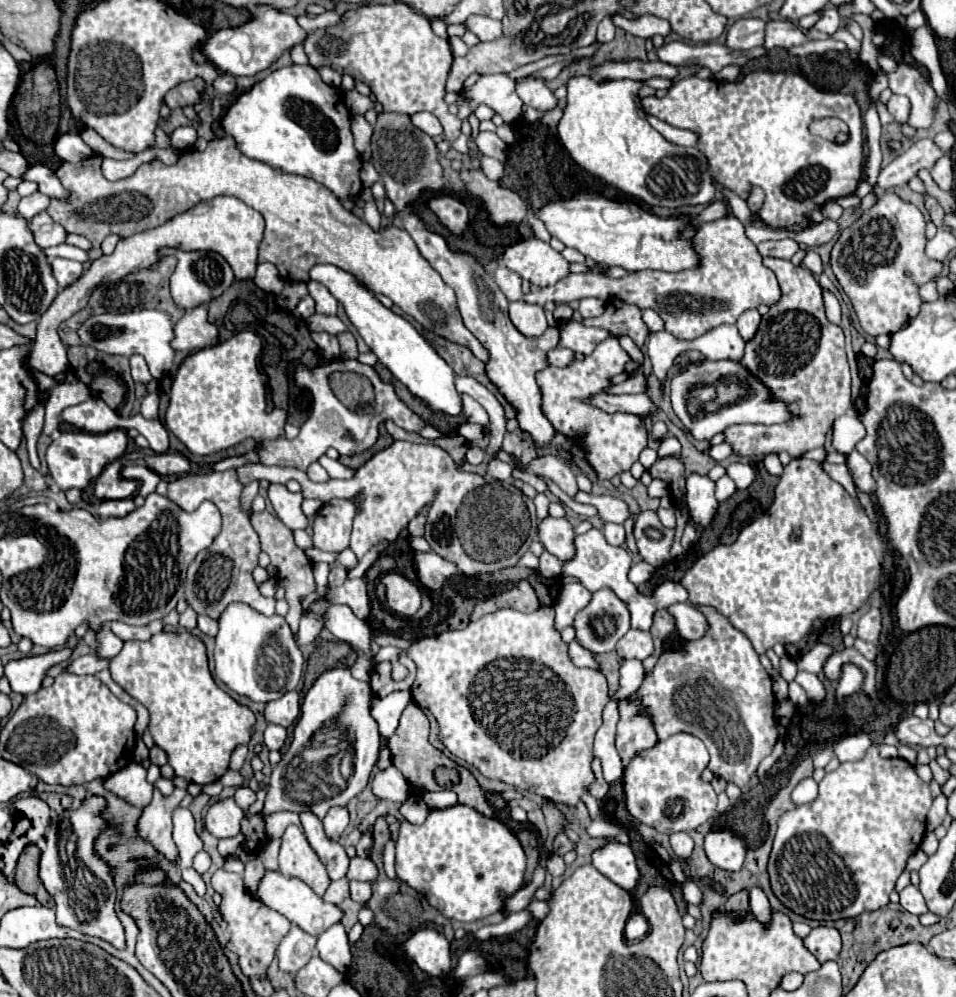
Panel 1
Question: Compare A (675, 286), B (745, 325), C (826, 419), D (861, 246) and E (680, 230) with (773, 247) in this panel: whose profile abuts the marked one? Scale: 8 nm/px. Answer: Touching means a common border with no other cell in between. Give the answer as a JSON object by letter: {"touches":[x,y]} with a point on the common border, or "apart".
{"A":{"touches":[758,251]},"B":"apart","C":{"touches":[776,257]},"D":"apart","E":"apart"}

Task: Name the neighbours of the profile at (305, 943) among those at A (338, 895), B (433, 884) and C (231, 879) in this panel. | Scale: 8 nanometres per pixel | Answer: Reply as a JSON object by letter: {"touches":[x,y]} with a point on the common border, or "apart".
{"A":"apart","B":"apart","C":{"touches":[281,940]}}

